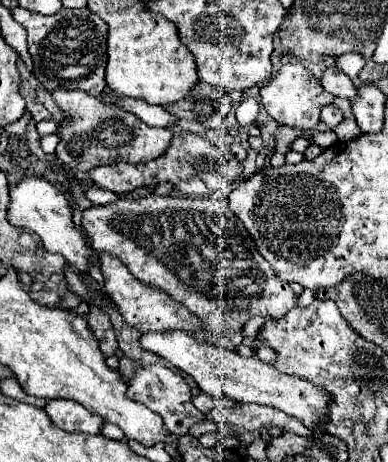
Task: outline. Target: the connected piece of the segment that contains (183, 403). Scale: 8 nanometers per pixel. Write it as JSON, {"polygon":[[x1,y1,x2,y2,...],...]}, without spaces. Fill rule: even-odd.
{"polygon":[[139,364,135,368,137,370,135,370,135,376,129,382,127,396,137,400,137,402,141,402,141,404,145,404,153,412,161,414,161,418,163,418,165,426,169,428,169,432,173,432,175,436,185,436,187,430,193,424,197,424,197,422,201,422,205,418,205,414,199,412,193,406,189,384,185,382,185,378,179,372,175,372,175,370,171,370,171,368,163,366,163,364,149,364,149,366]]}

